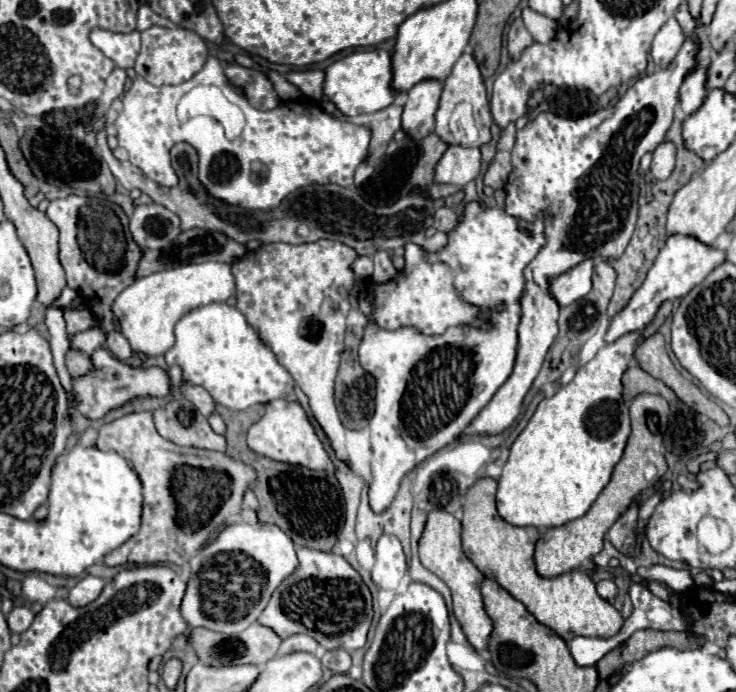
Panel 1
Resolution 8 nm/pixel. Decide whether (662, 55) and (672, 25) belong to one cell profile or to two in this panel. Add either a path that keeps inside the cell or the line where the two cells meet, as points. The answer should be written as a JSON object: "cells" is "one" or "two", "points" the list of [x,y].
{"cells":"one","points":[[670,40]]}

